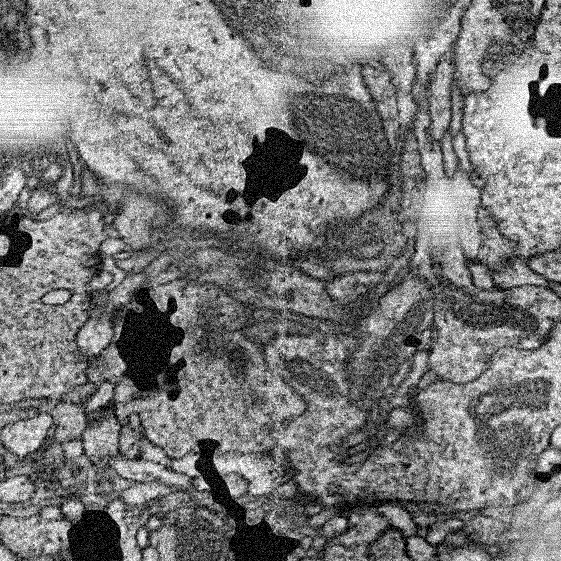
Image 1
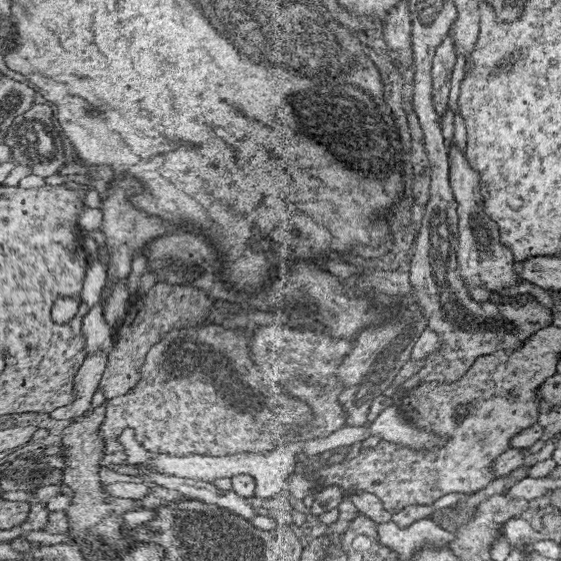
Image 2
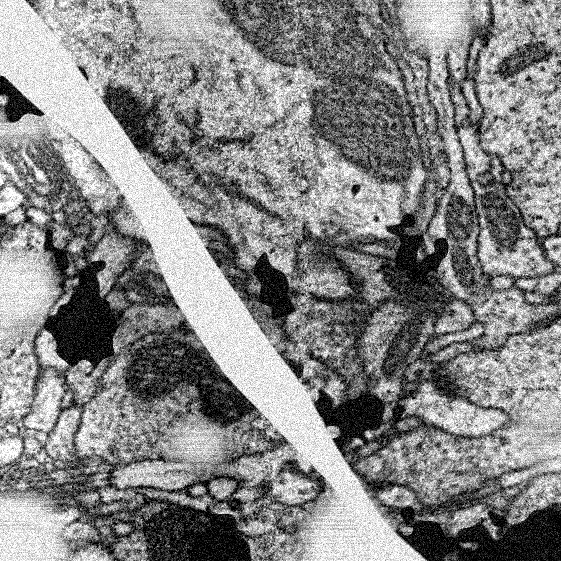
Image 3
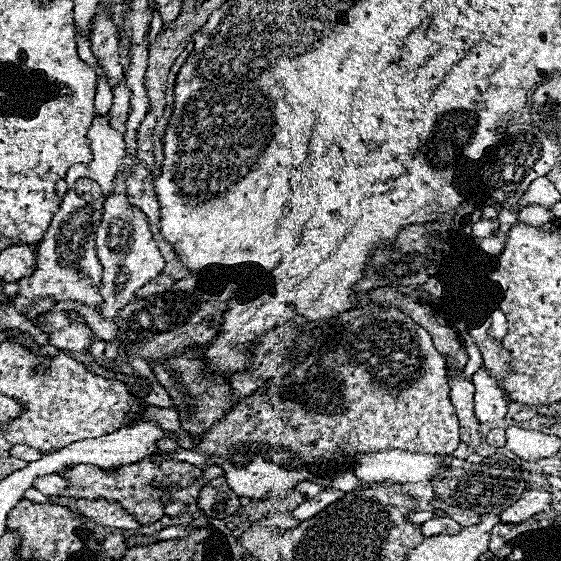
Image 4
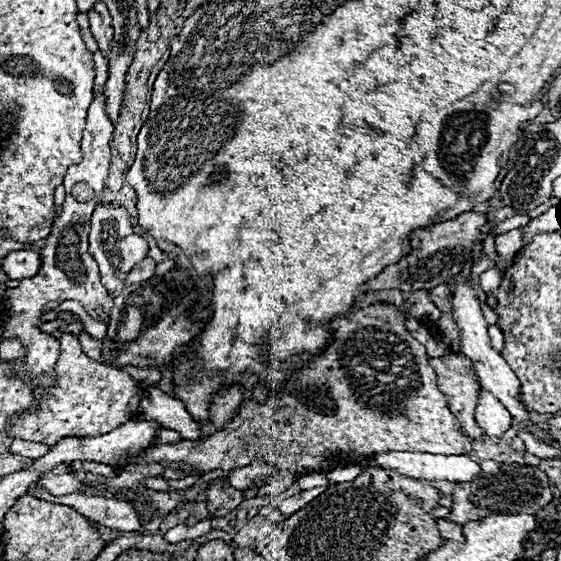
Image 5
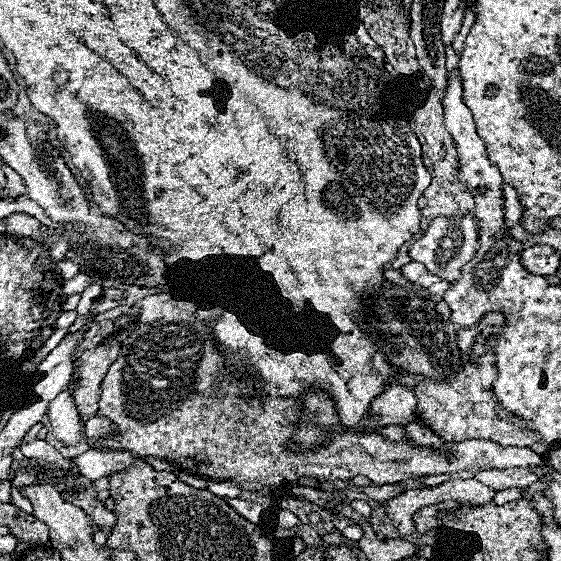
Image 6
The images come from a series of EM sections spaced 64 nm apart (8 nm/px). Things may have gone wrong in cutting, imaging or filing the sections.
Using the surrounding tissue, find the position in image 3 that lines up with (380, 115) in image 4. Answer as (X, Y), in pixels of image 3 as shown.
(199, 111)

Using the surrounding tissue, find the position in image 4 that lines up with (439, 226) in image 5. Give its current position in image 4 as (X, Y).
(427, 226)

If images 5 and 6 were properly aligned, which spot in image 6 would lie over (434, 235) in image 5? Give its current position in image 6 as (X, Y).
(150, 245)

